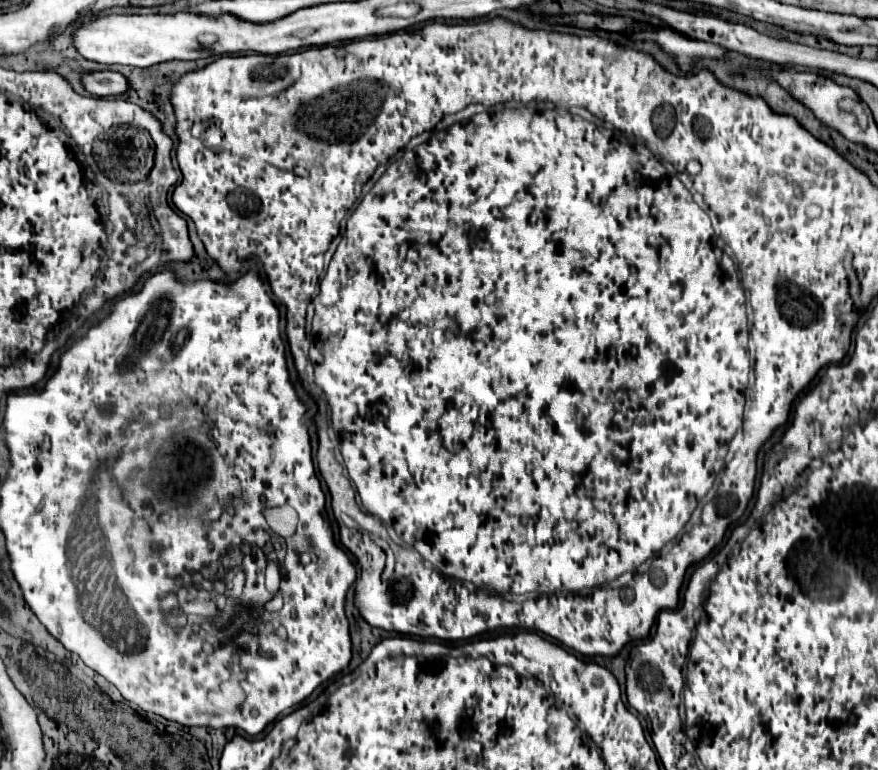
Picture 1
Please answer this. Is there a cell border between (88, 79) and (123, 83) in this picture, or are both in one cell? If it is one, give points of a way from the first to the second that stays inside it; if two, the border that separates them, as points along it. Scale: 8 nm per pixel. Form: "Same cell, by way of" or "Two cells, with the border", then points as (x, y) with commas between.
Same cell, by way of (100, 88)

